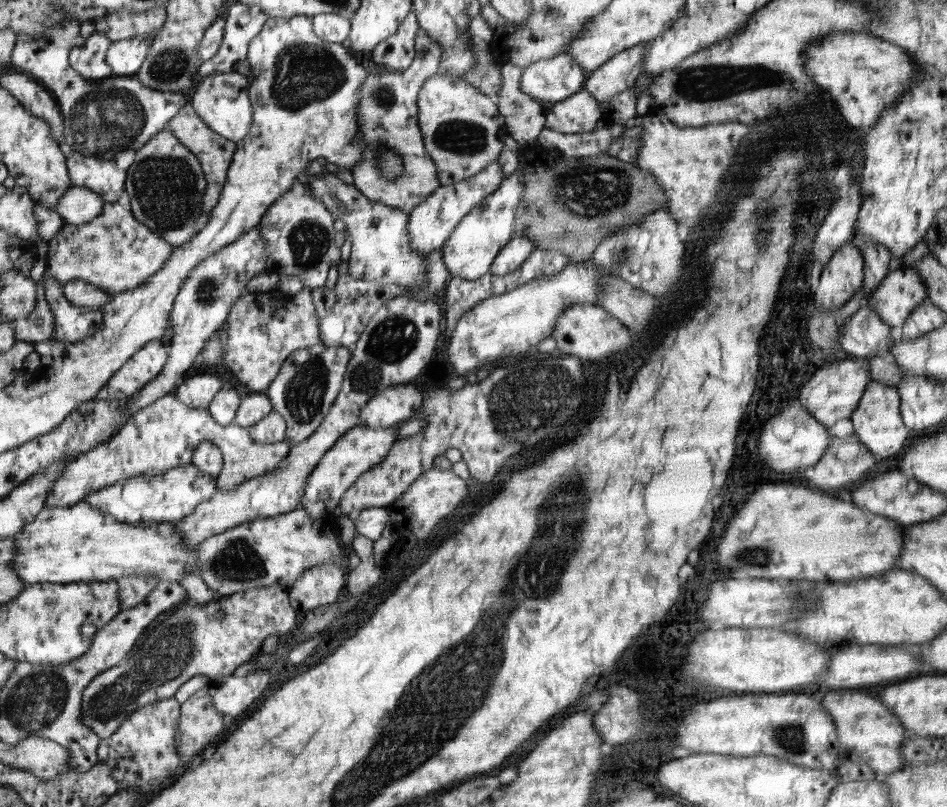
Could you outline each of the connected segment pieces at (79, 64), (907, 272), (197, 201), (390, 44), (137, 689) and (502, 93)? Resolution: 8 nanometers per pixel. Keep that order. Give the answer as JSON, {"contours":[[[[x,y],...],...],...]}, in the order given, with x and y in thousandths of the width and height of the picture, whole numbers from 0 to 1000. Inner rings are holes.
{"contours":[[[[97,40],[87,57],[78,57],[74,62],[73,77],[89,98],[97,100],[111,98],[118,93],[118,84],[114,82],[111,69],[117,50],[110,42]]],[[[964,331],[944,335],[918,364],[914,379],[925,387],[928,397],[940,406],[945,421],[952,421],[955,399],[965,382],[978,373],[978,352]]],[[[178,160],[163,167],[158,176],[143,188],[143,198],[134,209],[133,237],[137,244],[138,263],[145,274],[167,289],[180,304],[190,306],[207,291],[207,273],[213,273],[213,250],[219,235],[210,195],[201,188]]],[[[438,10],[422,29],[421,37],[393,63],[393,74],[419,89],[428,88],[438,71],[438,47],[442,30]]],[[[287,725],[286,727],[272,727],[268,731],[250,734],[244,737],[228,739],[228,745],[220,745],[218,750],[207,747],[201,741],[188,750],[180,763],[173,763],[161,783],[156,786],[156,800],[152,793],[150,805],[141,808],[141,825],[137,825],[137,818],[109,831],[92,849],[87,860],[87,896],[94,898],[95,903],[103,910],[106,918],[117,914],[126,905],[141,881],[163,872],[167,867],[177,867],[184,864],[186,856],[194,845],[203,838],[215,835],[223,844],[229,840],[245,836],[247,830],[256,823],[260,823],[268,810],[272,810],[283,788],[302,786],[313,773],[313,761],[307,748],[307,735],[304,729]]],[[[532,79],[529,84],[531,100],[525,115],[524,129],[534,146],[537,166],[551,183],[559,181],[570,169],[578,151],[577,133],[571,126],[560,123],[549,110],[552,86],[543,79]]]]}

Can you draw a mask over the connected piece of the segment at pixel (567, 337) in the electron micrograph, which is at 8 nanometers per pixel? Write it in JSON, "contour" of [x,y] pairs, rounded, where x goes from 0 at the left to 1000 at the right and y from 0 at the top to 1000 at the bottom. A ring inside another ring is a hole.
{"contour":[[[604,377],[592,387],[582,416],[587,421],[587,431],[593,439],[606,439],[615,446],[634,446],[665,430],[669,419],[661,404],[634,379],[625,377]]]}

